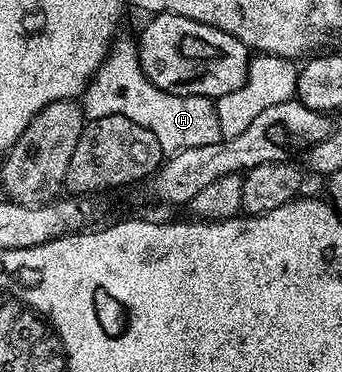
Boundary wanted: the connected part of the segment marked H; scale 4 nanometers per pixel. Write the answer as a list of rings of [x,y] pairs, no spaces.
[[[132,37],[120,38],[110,45],[109,53],[85,87],[83,109],[86,119],[116,114],[127,116],[127,120],[135,120],[135,124],[147,128],[147,132],[151,132],[151,136],[159,140],[159,148],[166,155],[222,141],[214,99],[201,95],[177,95],[174,91],[163,91],[156,87],[151,80],[147,80],[143,72],[136,41]]]

